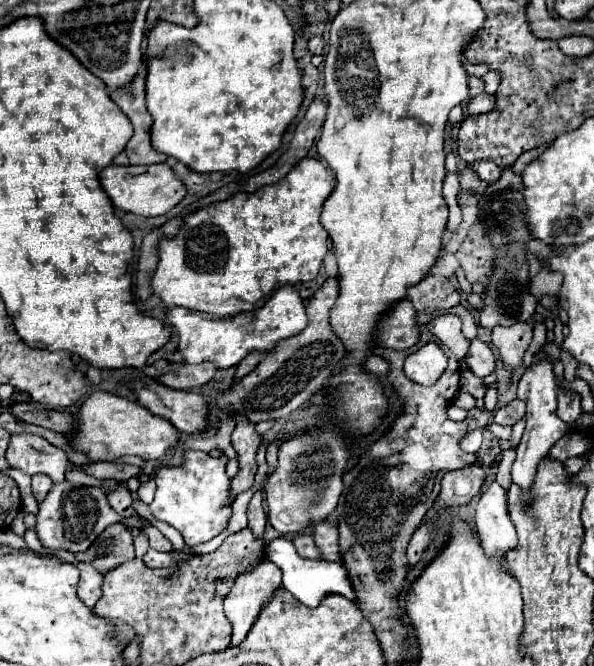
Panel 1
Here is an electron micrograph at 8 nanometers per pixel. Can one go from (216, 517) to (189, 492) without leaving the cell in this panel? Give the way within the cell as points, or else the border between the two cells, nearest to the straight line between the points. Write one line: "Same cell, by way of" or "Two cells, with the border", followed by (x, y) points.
Same cell, by way of (197, 508)

